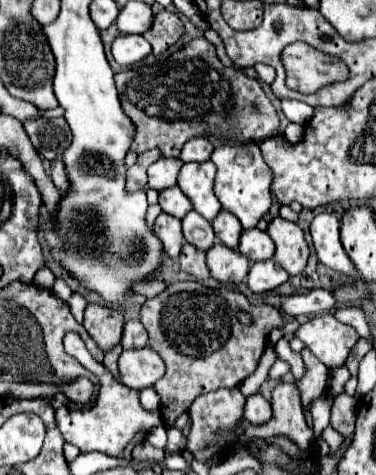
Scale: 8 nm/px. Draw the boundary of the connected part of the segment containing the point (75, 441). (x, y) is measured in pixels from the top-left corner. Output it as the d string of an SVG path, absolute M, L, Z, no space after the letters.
M70 333L68 339L64 339L64 349L66 353L70 353L74 359L78 359L88 371L96 371L98 383L100 383L100 391L96 395L96 401L92 407L88 407L86 411L80 409L68 409L68 407L60 407L56 411L56 421L58 427L62 431L62 437L66 443L76 445L82 453L88 451L102 451L106 455L112 457L126 457L130 459L130 451L138 441L144 441L146 435L154 429L162 425L162 415L160 411L148 411L140 405L138 399L138 391L118 383L114 379L114 375L104 367L104 363L98 363L94 357L86 357L90 355L84 341L80 339L78 333Z

